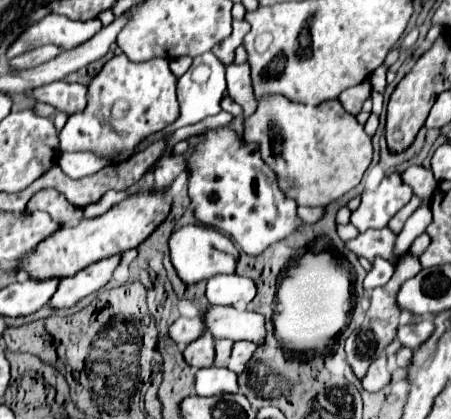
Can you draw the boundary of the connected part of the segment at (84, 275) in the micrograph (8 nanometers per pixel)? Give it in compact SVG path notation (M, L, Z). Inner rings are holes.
M122 255L106 257L102 261L88 265L86 269L78 271L72 277L62 279L60 287L56 289L56 293L50 299L50 305L58 307L58 309L66 309L66 307L76 305L86 295L98 291L100 287L104 287L112 279L112 273L120 265L120 259L122 259Z

